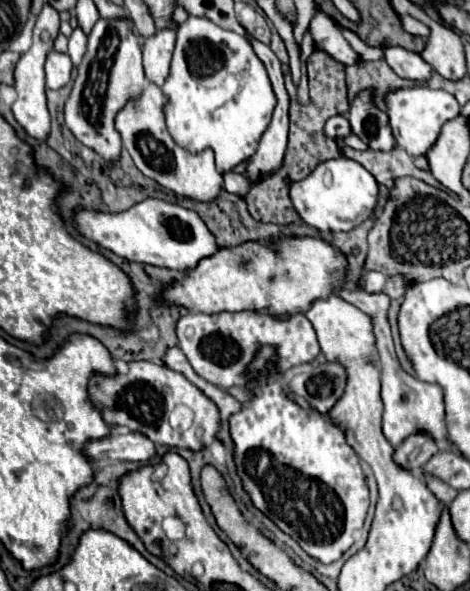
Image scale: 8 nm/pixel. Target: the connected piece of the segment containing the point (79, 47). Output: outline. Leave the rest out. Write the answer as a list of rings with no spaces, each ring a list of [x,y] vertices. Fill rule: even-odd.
[[[73,29],[71,37],[69,37],[69,57],[71,57],[71,63],[73,67],[79,67],[81,65],[81,59],[87,51],[87,35],[83,33],[83,29]]]

